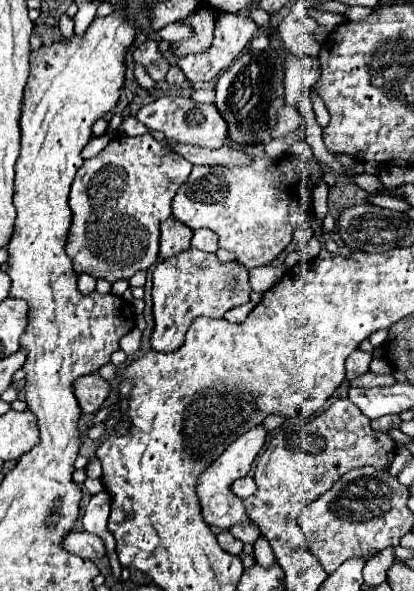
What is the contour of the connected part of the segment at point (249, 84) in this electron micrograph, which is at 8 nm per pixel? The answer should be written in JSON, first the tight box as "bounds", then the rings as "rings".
{"bounds":[215,44,287,146],"rings":[[[269,44],[265,50],[261,52],[245,52],[241,58],[237,58],[217,80],[215,86],[215,106],[219,110],[219,114],[225,118],[227,128],[229,128],[229,140],[233,140],[235,144],[243,144],[243,146],[255,146],[255,144],[269,144],[273,140],[273,128],[277,126],[277,114],[281,110],[281,106],[285,104],[285,58],[283,52],[287,48],[283,46],[281,50],[275,50],[273,44]]]}

